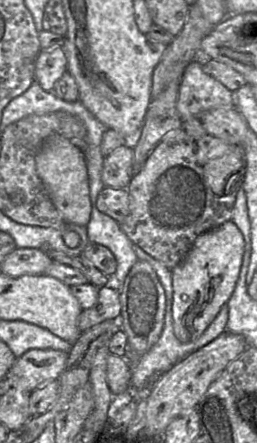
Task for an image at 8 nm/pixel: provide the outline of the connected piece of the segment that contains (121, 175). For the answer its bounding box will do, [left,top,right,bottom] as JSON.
[101,144,135,189]

